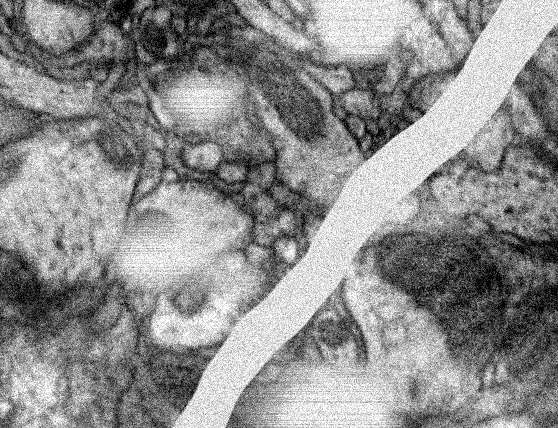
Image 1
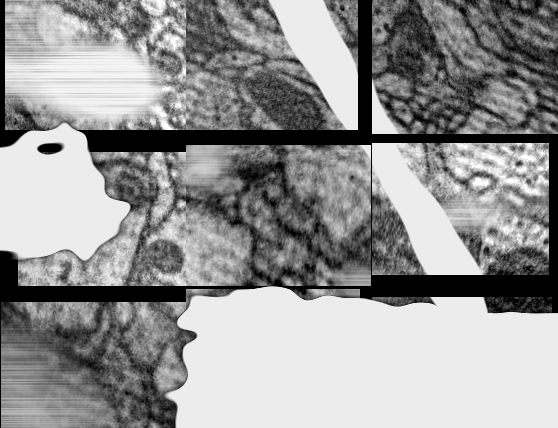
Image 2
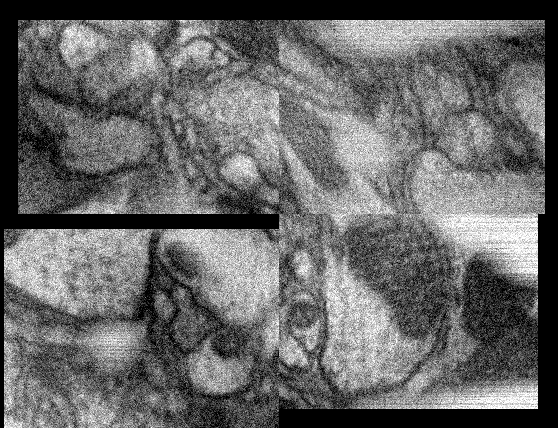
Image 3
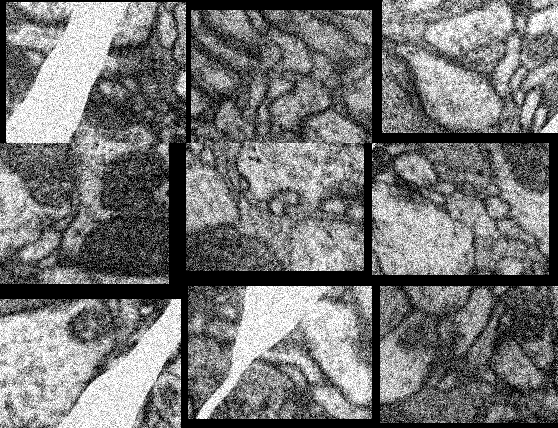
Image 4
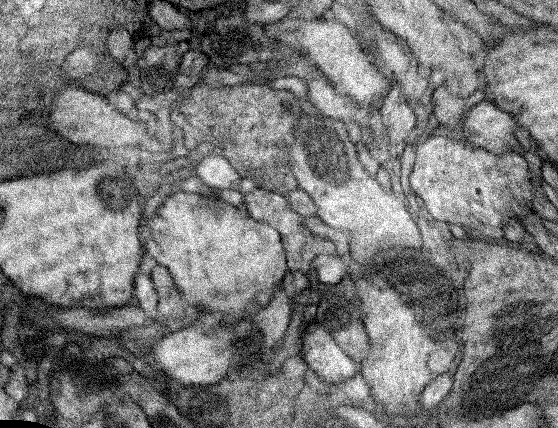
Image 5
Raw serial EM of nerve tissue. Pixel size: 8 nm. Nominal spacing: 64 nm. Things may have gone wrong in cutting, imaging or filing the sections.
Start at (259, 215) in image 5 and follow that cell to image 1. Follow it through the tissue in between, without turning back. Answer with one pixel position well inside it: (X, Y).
(271, 222)

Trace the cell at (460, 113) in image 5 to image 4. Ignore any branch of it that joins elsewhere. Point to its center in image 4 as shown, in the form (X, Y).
(307, 99)

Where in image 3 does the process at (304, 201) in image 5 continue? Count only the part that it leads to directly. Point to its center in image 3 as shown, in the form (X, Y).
(289, 212)

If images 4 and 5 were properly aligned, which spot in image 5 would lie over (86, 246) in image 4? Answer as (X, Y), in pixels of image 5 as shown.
(471, 387)

